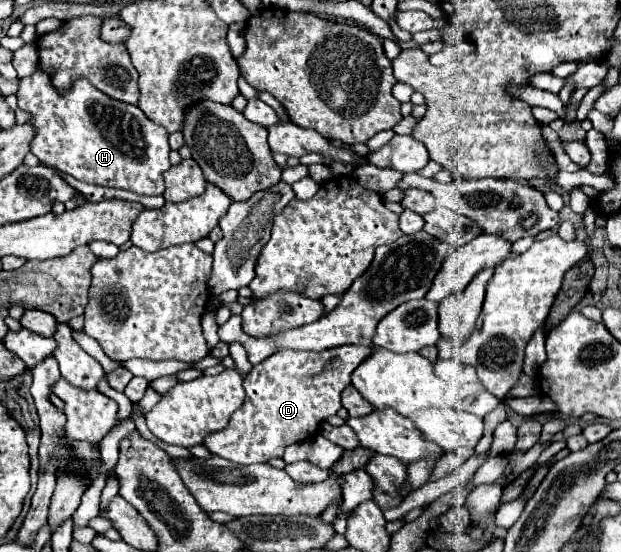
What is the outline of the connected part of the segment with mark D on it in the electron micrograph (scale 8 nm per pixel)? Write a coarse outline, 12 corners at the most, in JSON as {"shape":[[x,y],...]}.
{"shape":[[372,347],[280,351],[202,445],[250,465],[318,433]]}

